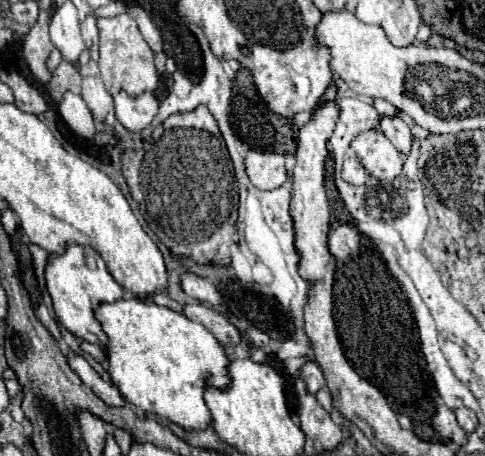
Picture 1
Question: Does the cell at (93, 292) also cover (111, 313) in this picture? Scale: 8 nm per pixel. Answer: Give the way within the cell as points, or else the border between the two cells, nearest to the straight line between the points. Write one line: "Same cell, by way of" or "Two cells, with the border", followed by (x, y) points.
Two cells, with the border (104, 347), (107, 343), (107, 335), (103, 332), (99, 321), (95, 318), (95, 308), (102, 303), (120, 300), (126, 293)

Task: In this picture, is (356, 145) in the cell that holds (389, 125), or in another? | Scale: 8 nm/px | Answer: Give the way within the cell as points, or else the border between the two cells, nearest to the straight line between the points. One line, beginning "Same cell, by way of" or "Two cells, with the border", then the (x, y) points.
Two cells, with the border (379, 129), (391, 141), (391, 144), (393, 144), (393, 146), (397, 148), (397, 150), (401, 153), (401, 156), (403, 156)

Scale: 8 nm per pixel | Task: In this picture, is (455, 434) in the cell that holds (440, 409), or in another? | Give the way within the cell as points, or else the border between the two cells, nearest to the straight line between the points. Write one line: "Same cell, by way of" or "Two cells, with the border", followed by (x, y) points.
Same cell, by way of (448, 427), (456, 429)

